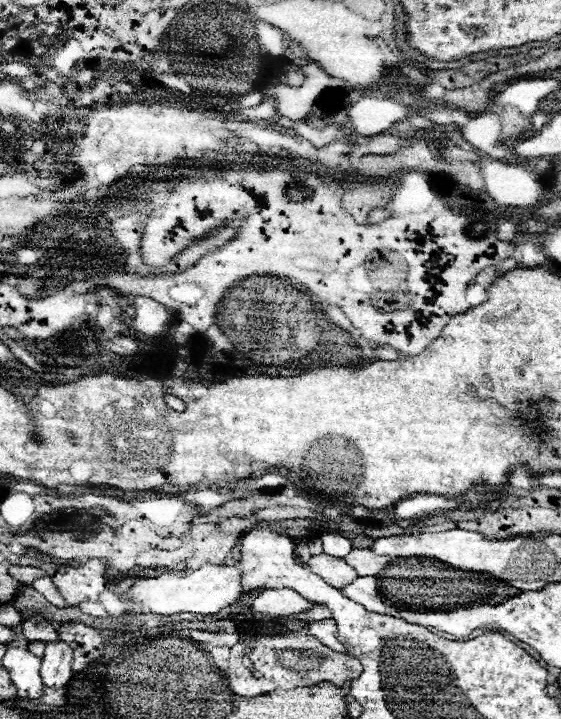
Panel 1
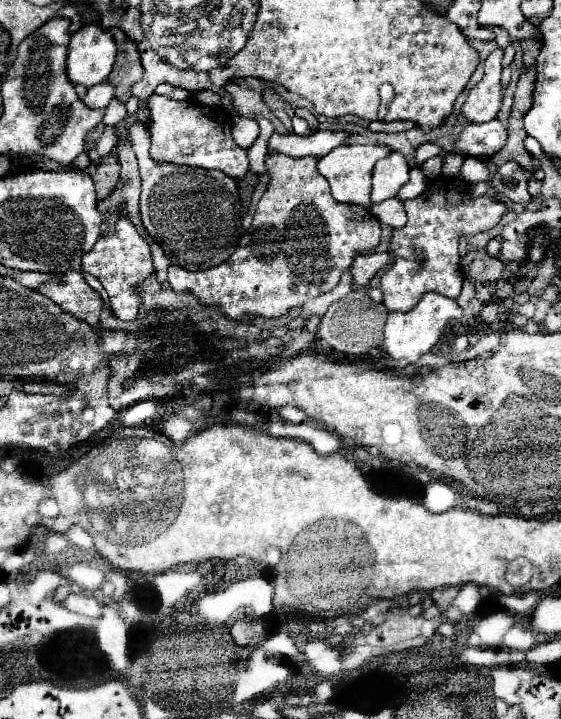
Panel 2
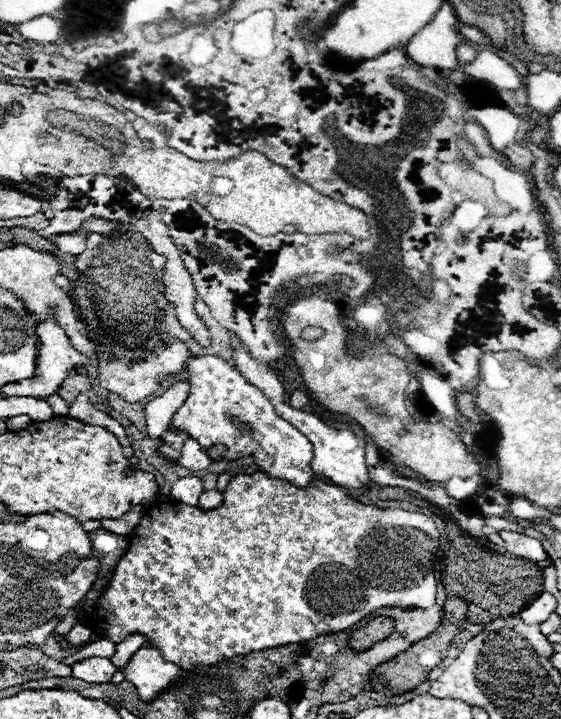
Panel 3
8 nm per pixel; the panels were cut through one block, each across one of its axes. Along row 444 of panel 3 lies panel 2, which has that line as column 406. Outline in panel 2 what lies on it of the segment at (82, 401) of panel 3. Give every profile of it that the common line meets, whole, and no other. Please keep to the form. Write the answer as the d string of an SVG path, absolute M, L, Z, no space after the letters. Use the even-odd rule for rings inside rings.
M370 122L368 128L372 132L404 132L414 128L412 122Z

